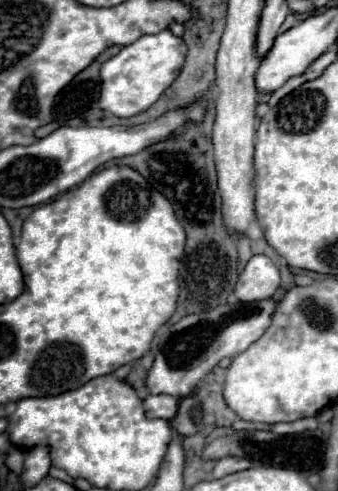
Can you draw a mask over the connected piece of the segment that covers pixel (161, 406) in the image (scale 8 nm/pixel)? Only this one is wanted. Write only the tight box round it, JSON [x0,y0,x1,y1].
[143,394,179,420]

